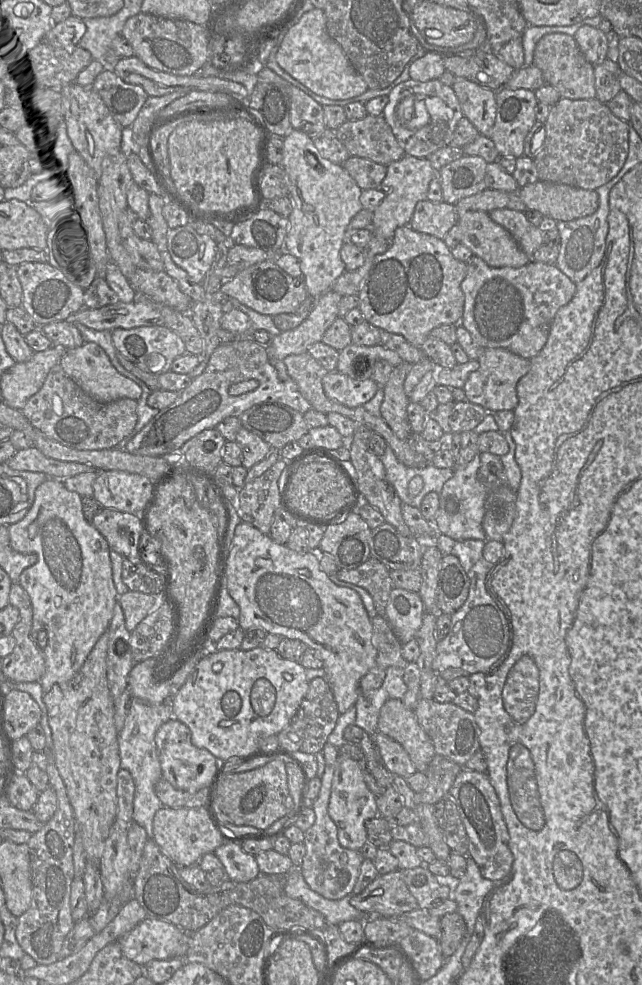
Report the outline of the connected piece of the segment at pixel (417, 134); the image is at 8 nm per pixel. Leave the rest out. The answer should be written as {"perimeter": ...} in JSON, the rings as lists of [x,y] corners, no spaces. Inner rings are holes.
{"perimeter":[[[409,79],[396,85],[387,97],[382,116],[406,155],[428,159],[435,151],[450,145],[456,125],[463,117],[452,87],[439,79],[426,82]]]}

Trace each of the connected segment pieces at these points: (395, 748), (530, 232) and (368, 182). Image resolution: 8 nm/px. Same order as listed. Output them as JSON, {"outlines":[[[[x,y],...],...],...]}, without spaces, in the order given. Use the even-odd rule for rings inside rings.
{"outlines":[[[[381,732],[371,737],[384,765],[390,772],[407,779],[418,771],[406,750],[397,741]]],[[[503,208],[493,210],[488,214],[495,223],[511,234],[520,249],[530,259],[535,251],[544,244],[544,233],[531,224],[523,212]]],[[[350,156],[342,165],[361,190],[378,189],[387,173],[387,166]]]]}

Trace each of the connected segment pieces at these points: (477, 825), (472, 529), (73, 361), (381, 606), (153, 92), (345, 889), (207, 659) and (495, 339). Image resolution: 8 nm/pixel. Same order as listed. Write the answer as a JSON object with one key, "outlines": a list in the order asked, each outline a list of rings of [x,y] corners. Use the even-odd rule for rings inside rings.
{"outlines":[[[[463,768],[452,784],[447,797],[456,804],[469,838],[468,854],[476,862],[481,875],[491,881],[506,877],[512,869],[513,854],[509,848],[509,834],[500,800],[487,772]]],[[[477,454],[464,468],[454,468],[453,477],[445,482],[440,495],[440,507],[436,513],[433,524],[437,532],[449,536],[457,541],[478,539],[486,541],[482,521],[485,515],[485,500],[488,496],[487,487],[477,479],[477,473],[481,466],[480,456]],[[456,498],[459,509],[454,514],[449,514],[444,509],[444,500]]],[[[88,342],[80,347],[66,350],[61,356],[59,365],[83,392],[99,403],[109,403],[123,398],[137,401],[141,396],[141,388],[132,380],[120,375],[103,349],[95,343]]],[[[370,557],[366,562],[351,570],[339,569],[337,577],[365,589],[372,597],[378,615],[386,617],[390,592],[394,588],[389,568]]],[[[136,56],[120,58],[113,72],[128,84],[143,88],[148,96],[163,96],[173,92],[207,91],[222,92],[249,107],[249,92],[240,83],[218,77],[196,75],[178,76],[147,67]]],[[[326,742],[321,753],[324,756],[325,769],[321,777],[319,795],[312,807],[315,812],[315,822],[304,832],[303,844],[306,853],[300,866],[300,871],[304,880],[313,891],[327,899],[339,900],[352,892],[364,857],[360,851],[347,849],[340,845],[337,827],[328,814],[332,780],[339,749],[329,742]]],[[[262,646],[245,651],[242,649],[215,650],[209,648],[208,653],[195,665],[184,685],[179,689],[172,701],[172,717],[188,727],[191,732],[192,744],[198,748],[207,750],[217,760],[224,764],[239,758],[248,758],[254,755],[259,748],[260,741],[270,735],[278,735],[295,716],[302,700],[309,689],[309,681],[305,674],[305,668],[299,663],[282,658],[276,650],[265,649]]],[[[472,255],[461,289],[464,311],[460,324],[477,344],[503,348],[530,361],[545,346],[555,315],[571,301],[576,284],[554,264],[530,261],[518,268],[492,268]]]]}

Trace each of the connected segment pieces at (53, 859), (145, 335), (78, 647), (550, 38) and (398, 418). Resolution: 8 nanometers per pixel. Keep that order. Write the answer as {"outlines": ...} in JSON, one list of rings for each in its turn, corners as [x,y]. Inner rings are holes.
{"outlines":[[[[47,755],[47,773],[49,785],[57,795],[57,808],[53,817],[36,833],[33,833],[27,845],[29,848],[32,899],[28,910],[18,917],[16,939],[24,953],[31,956],[38,965],[50,965],[61,959],[64,940],[75,922],[71,915],[71,885],[75,877],[73,864],[73,846],[76,833],[76,820],[71,807],[65,784],[56,767],[54,755]]],[[[164,325],[111,331],[118,354],[154,375],[171,371],[172,362],[186,353],[182,339]]],[[[48,477],[35,490],[32,506],[25,517],[17,523],[7,526],[10,547],[22,554],[35,554],[36,562],[26,568],[18,583],[28,594],[32,609],[31,639],[43,652],[45,673],[39,683],[44,693],[53,685],[69,681],[83,666],[87,656],[100,636],[108,630],[118,602],[110,561],[110,548],[104,537],[87,522],[82,512],[82,497],[67,490],[62,481]]],[[[564,33],[543,36],[536,44],[533,65],[542,71],[545,83],[553,86],[562,98],[578,100],[596,97],[594,65],[585,59],[573,36]]],[[[402,362],[394,367],[387,383],[382,387],[384,399],[380,407],[381,417],[401,440],[407,440],[412,433],[407,416],[410,400],[404,391],[404,381],[412,365]]]]}

